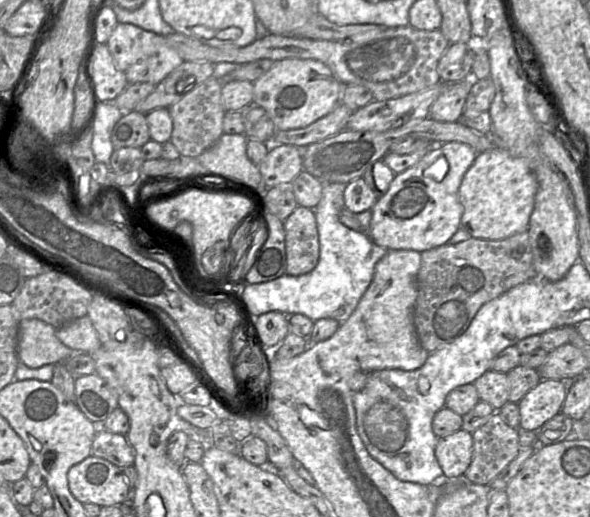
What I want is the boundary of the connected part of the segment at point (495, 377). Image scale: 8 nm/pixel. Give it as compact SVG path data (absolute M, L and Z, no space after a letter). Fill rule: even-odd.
M488 370L473 384L480 400L490 404L496 412L508 402L509 381L506 373Z

